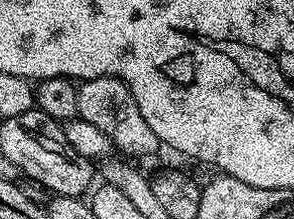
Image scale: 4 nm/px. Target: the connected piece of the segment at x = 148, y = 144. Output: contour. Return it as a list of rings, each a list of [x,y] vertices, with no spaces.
[[[116,76],[90,78],[79,85],[78,117],[90,122],[90,126],[95,126],[97,130],[102,130],[102,134],[110,138],[113,149],[125,157],[152,156],[156,151],[161,151],[158,134],[154,134],[154,130],[150,130],[150,125],[146,123],[146,118],[142,118],[142,110],[138,110],[134,94],[130,94],[126,82],[122,82]]]

